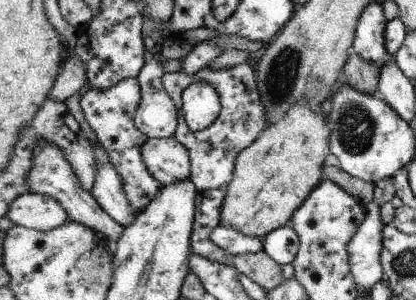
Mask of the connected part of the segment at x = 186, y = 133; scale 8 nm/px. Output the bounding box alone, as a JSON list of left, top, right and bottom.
[162,63,268,193]

